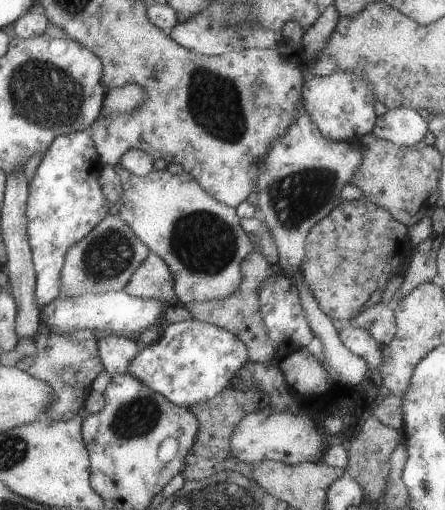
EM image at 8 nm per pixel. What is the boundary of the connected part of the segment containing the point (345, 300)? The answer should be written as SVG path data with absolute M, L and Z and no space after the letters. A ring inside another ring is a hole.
M366 199L342 200L327 216L315 223L308 232L306 257L300 269L324 315L332 320L352 319L376 289L383 290L392 276L404 272L404 265L413 253L406 229L407 226L396 221L387 209Z

